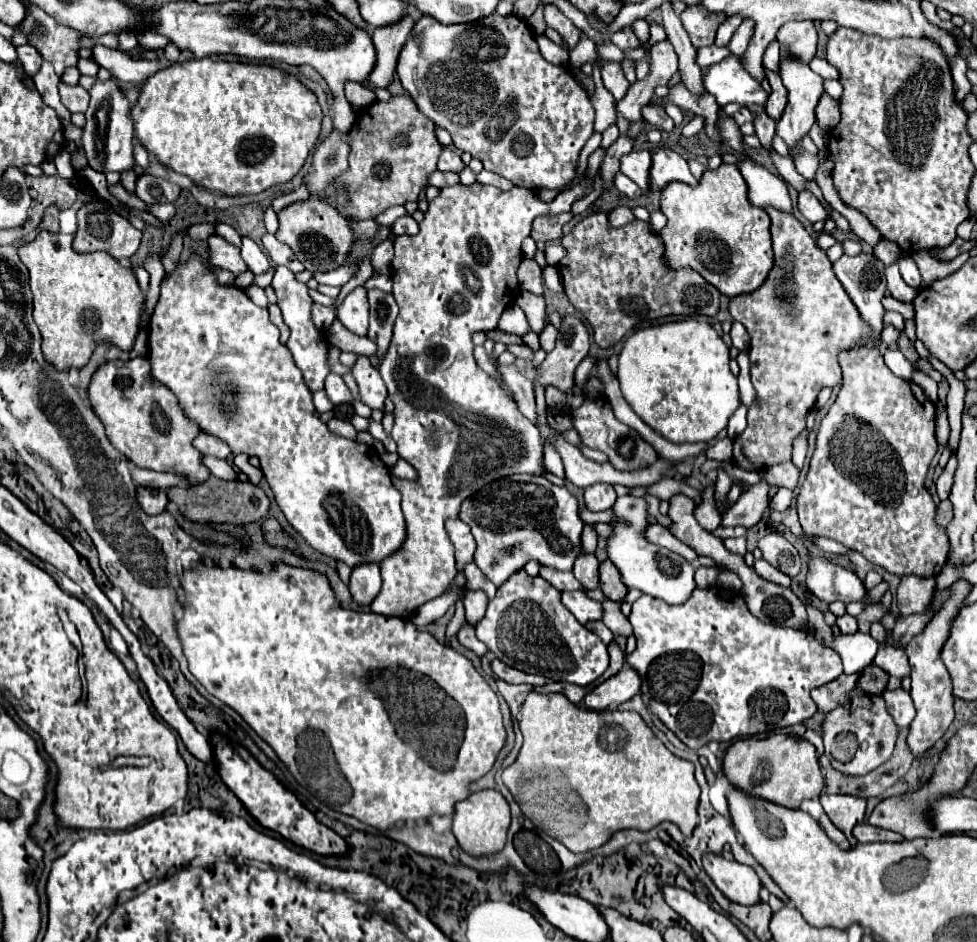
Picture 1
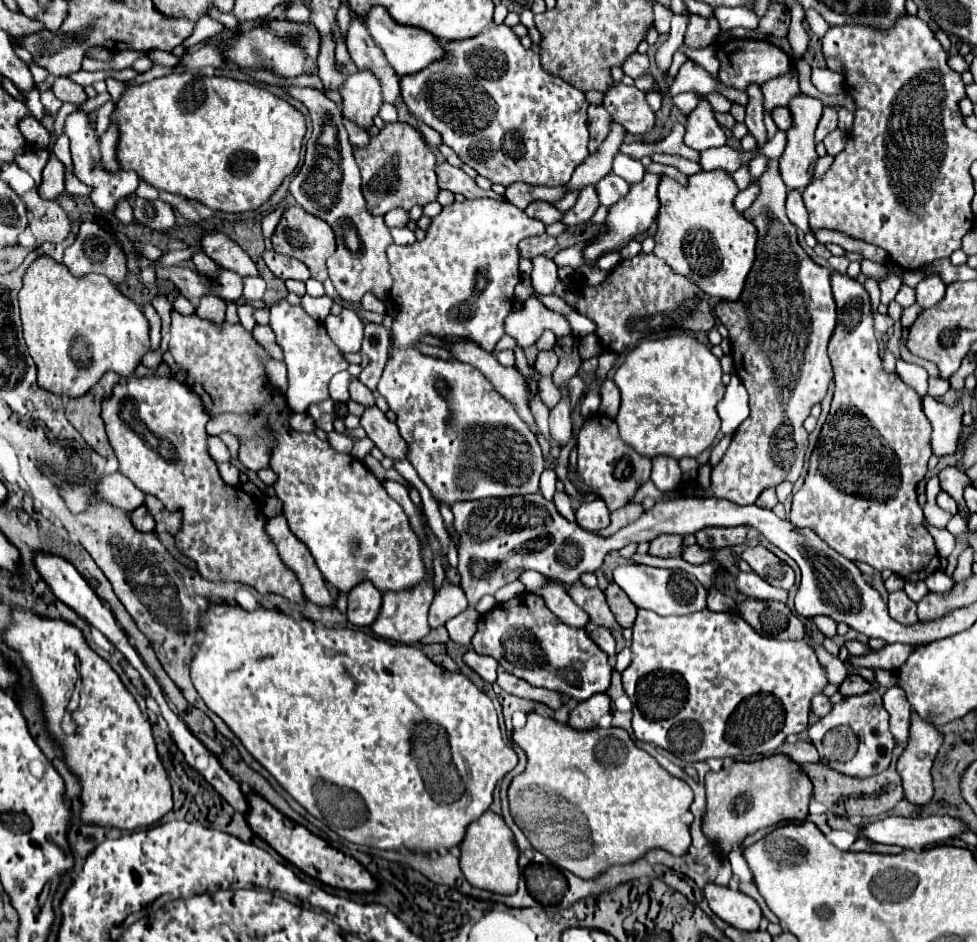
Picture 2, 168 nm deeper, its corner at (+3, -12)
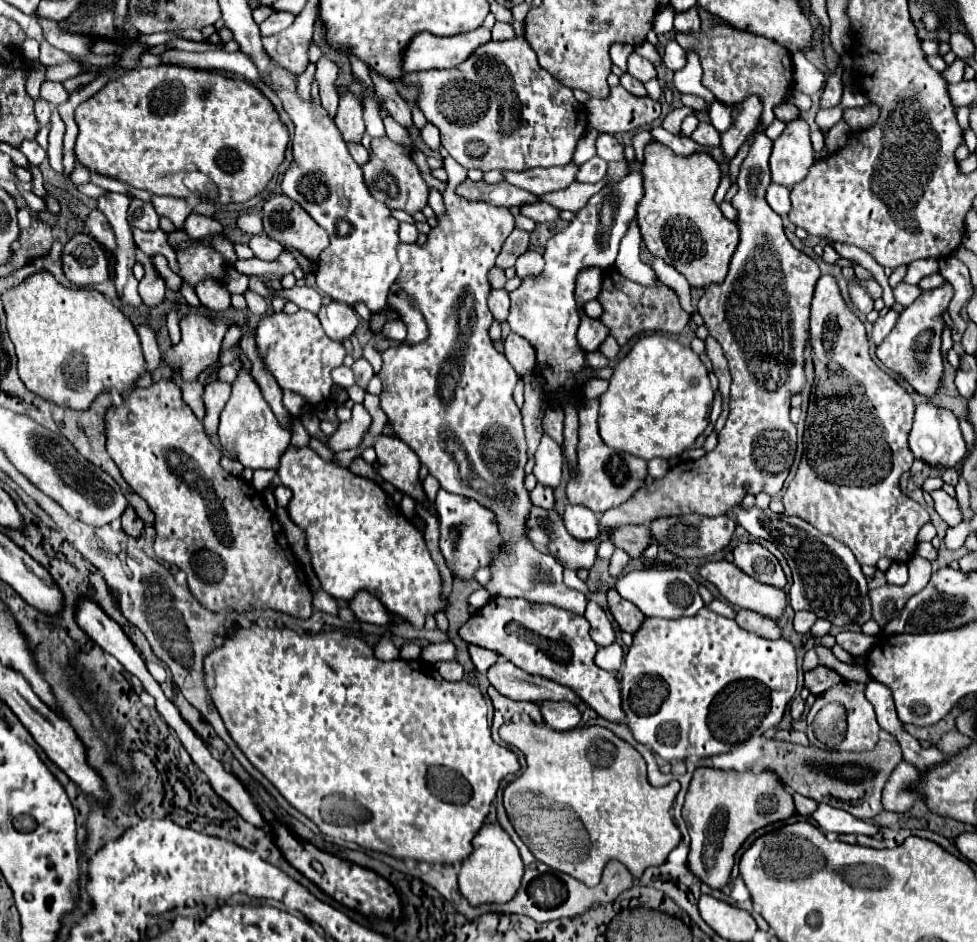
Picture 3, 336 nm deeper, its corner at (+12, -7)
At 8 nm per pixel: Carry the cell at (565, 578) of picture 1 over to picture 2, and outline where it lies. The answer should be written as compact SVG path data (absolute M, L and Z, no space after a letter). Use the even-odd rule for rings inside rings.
M522 572L520 576L518 576L518 580L526 586L526 590L538 590L538 588L542 588L544 586L544 576L542 574L538 574L538 572Z

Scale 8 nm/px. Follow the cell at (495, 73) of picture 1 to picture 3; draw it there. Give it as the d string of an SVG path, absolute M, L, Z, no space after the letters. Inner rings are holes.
M519 37L487 41L453 69L407 73L401 77L401 83L405 87L417 87L415 105L441 131L441 145L465 169L527 171L533 167L563 167L571 163L575 147L587 127L585 107L577 103L573 91L539 67L535 51Z

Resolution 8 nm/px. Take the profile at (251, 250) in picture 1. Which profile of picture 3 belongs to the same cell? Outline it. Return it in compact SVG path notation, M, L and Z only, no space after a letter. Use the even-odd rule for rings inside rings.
M247 289L247 291L243 293L243 297L245 297L247 307L249 307L251 313L255 313L255 315L263 315L263 313L267 311L267 301L265 301L261 295L257 295L255 291Z

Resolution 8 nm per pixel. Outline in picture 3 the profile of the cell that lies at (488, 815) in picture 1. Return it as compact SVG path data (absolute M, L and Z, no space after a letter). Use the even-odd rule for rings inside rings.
M485 821L481 831L473 837L473 853L461 863L459 871L459 891L467 897L473 905L481 903L505 903L509 901L521 883L523 875L523 861L511 837L499 823Z

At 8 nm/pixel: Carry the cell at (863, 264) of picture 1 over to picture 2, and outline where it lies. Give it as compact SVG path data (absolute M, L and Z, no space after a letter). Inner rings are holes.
M832 274L832 294L838 312L838 324L828 346L834 370L834 396L828 420L810 456L808 476L802 488L792 496L788 520L800 528L812 528L830 548L852 562L866 562L876 570L888 568L906 580L926 580L940 564L934 540L926 530L922 508L916 500L916 484L926 476L926 464L932 456L930 422L922 412L916 390L896 372L886 372L882 366L866 288L846 274Z

